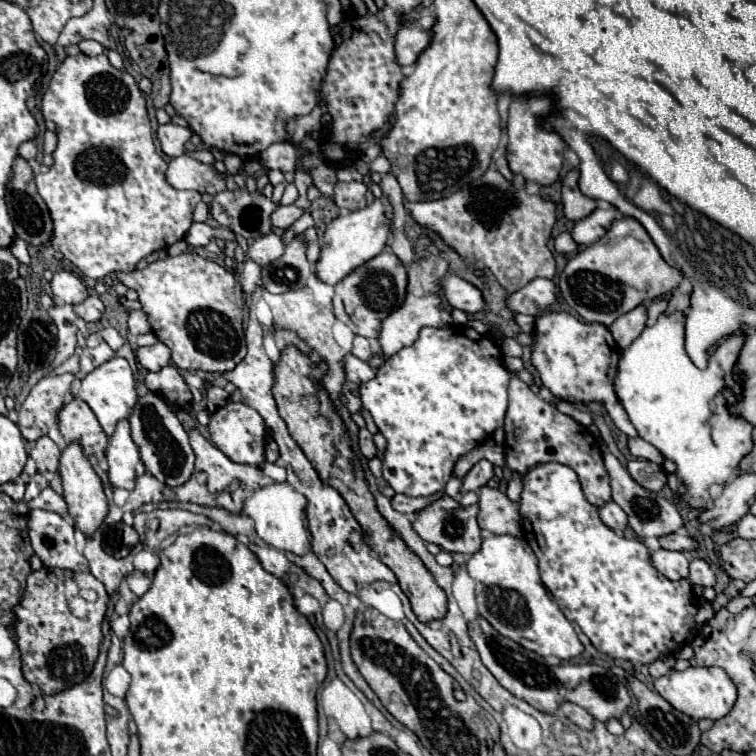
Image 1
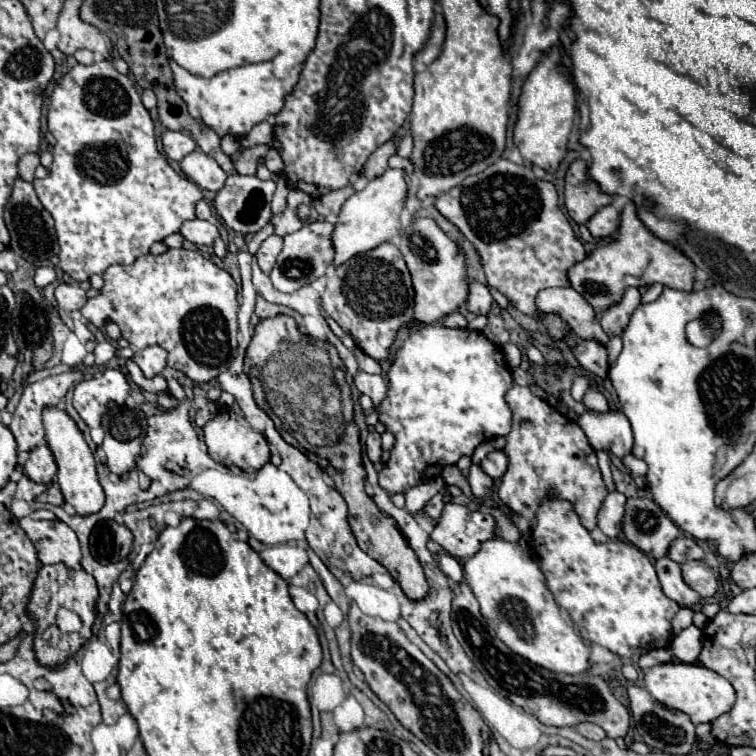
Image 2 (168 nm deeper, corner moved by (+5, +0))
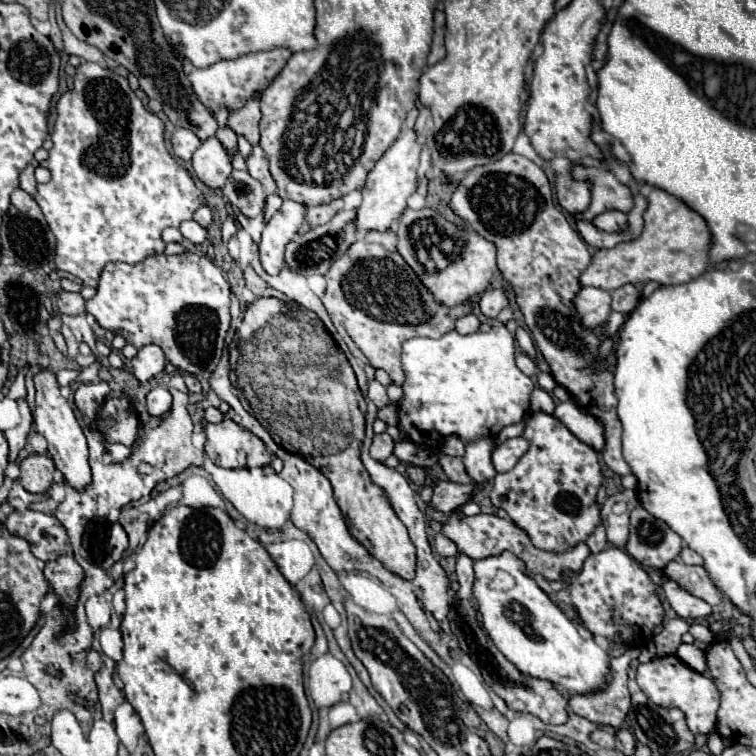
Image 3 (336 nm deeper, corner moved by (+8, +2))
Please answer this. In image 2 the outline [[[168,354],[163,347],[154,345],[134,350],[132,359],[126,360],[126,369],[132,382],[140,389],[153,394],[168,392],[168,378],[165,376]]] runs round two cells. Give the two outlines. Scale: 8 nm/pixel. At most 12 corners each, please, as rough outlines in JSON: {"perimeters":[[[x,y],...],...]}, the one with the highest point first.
{"perimeters":[[[154,345],[134,350],[133,362],[146,378],[164,374],[168,354]],[[126,360],[130,381],[153,394],[168,392],[168,378],[146,378],[141,368]]]}

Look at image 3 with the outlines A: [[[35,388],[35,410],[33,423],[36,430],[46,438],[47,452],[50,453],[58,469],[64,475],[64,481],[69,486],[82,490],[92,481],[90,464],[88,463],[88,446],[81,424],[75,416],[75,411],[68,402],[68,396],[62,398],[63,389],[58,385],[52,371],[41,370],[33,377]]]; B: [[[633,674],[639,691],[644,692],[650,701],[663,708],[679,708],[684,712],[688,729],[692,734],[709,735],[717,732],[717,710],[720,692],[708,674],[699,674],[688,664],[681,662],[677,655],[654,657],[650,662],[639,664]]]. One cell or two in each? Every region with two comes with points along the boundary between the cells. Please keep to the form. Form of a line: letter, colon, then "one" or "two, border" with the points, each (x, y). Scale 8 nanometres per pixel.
A: one
B: one

